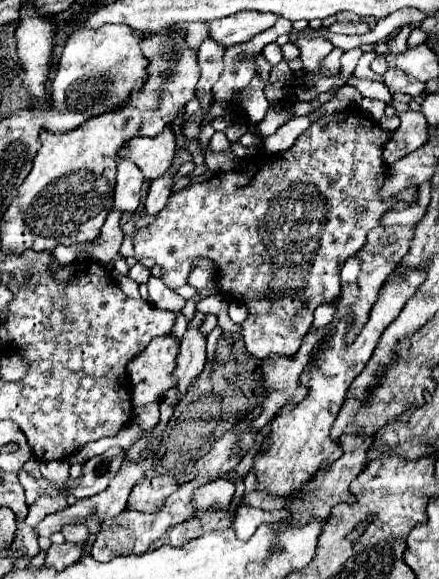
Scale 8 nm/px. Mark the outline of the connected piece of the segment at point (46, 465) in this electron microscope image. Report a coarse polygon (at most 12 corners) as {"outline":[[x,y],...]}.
{"outline":[[53,460],[39,464],[41,474],[65,490],[69,462]]}

